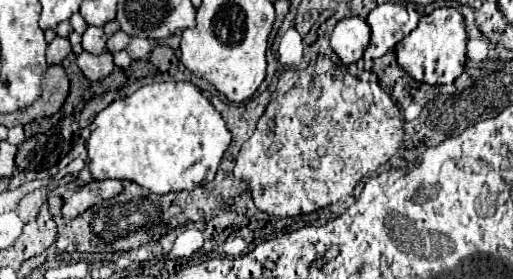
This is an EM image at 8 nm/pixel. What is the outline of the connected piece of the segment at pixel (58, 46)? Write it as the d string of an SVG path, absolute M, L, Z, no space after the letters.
M56 37L56 39L48 45L48 53L46 53L48 65L58 65L58 63L62 63L64 57L66 57L70 51L72 51L70 41L64 39L64 37Z

